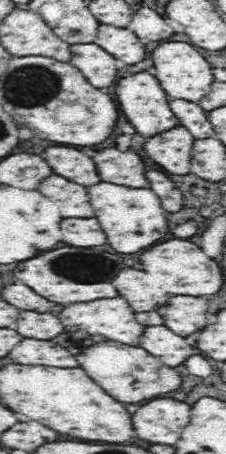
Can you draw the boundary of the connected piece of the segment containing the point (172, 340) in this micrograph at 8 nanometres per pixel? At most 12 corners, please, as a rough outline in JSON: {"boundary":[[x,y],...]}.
{"boundary":[[166,326],[146,328],[140,346],[166,366],[180,366],[198,348]]}

